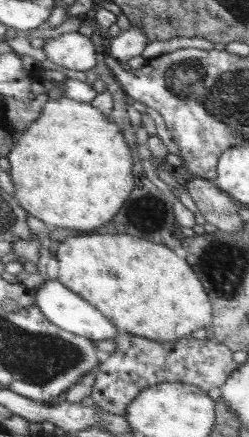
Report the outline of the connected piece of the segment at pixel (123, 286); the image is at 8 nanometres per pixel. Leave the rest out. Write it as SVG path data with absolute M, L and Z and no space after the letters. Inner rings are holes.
M82 233L54 244L53 257L58 260L58 281L98 308L119 331L166 343L187 338L188 333L208 325L214 317L214 307L210 307L200 279L190 265L166 245L136 239L132 235Z

